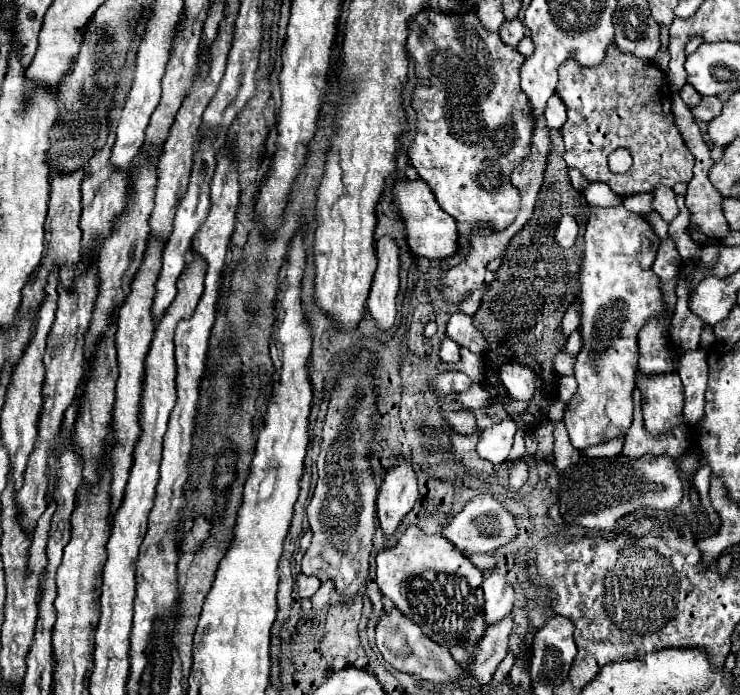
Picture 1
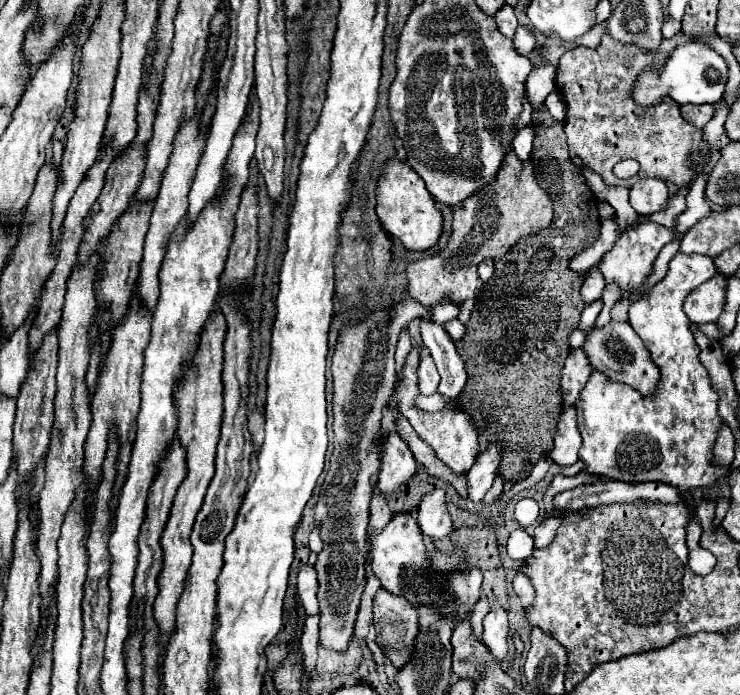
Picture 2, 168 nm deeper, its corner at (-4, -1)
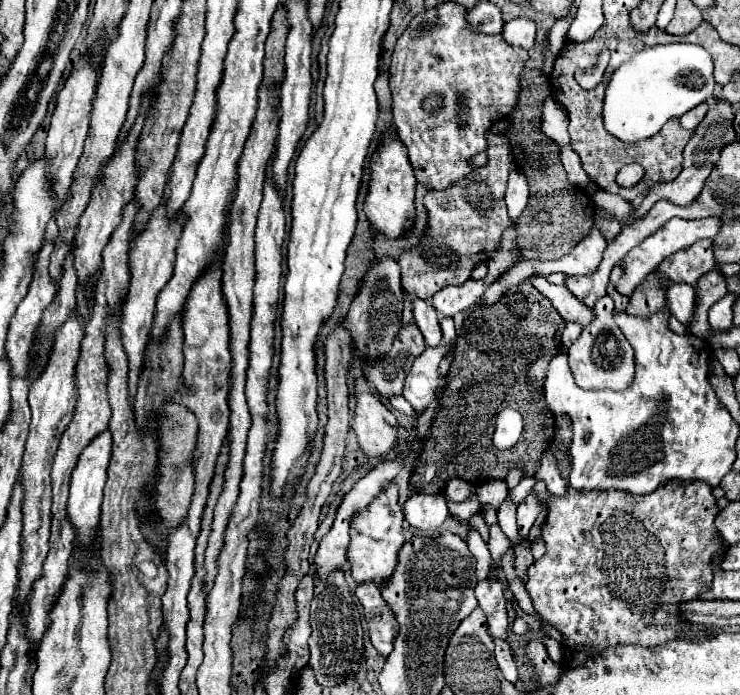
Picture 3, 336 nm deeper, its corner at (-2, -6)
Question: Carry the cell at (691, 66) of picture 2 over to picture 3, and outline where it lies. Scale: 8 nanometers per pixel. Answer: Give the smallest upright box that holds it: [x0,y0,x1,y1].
[603,43,715,141]

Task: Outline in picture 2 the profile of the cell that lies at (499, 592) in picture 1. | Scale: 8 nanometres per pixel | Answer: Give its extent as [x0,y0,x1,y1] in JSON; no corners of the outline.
[483,604,507,660]

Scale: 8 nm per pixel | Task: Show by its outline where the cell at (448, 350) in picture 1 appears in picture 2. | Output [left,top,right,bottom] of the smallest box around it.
[421,320,467,400]

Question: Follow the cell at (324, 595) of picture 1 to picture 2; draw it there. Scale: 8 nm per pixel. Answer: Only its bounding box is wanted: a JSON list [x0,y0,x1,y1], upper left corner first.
[301,614,319,674]

